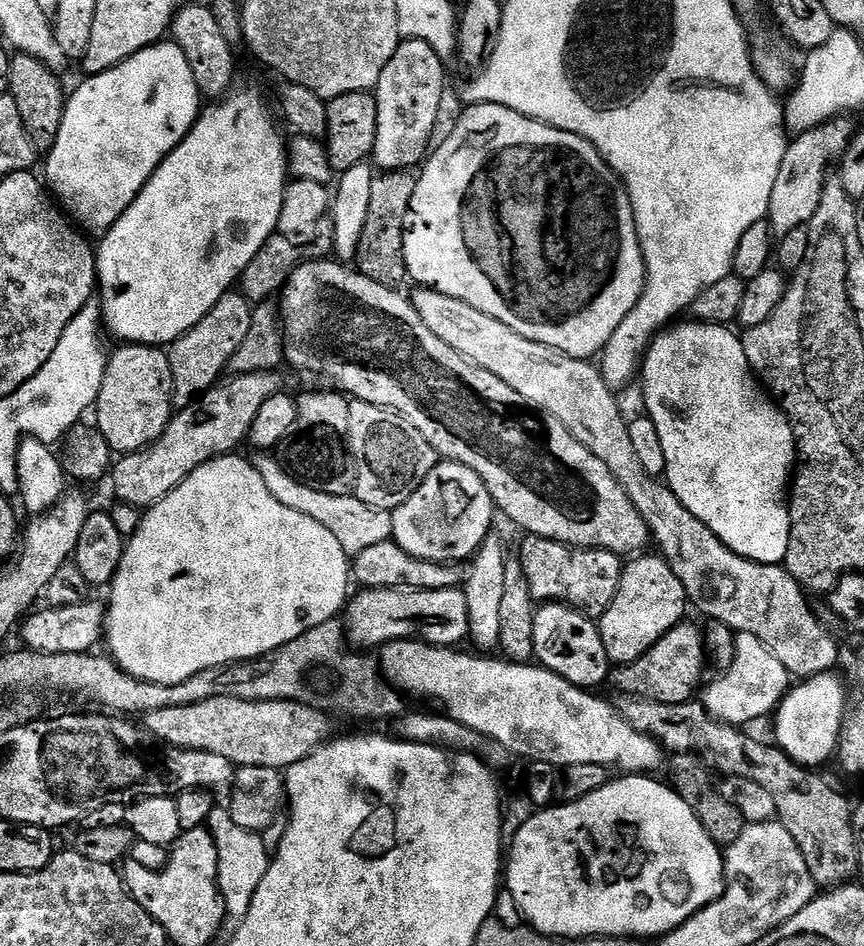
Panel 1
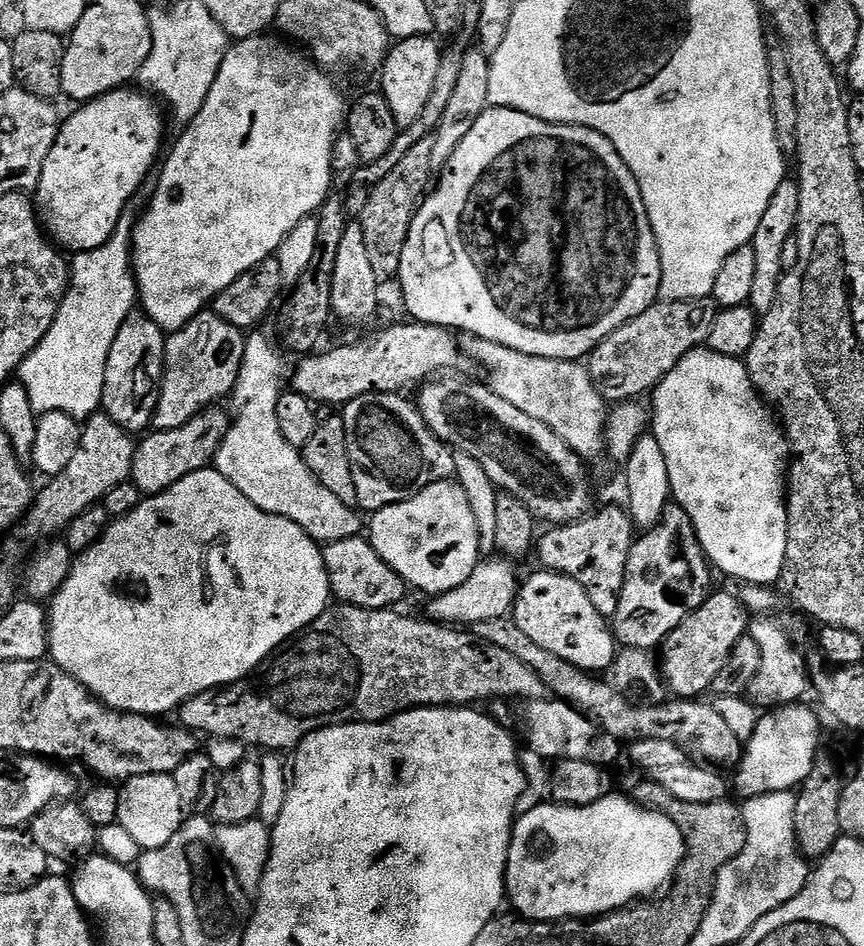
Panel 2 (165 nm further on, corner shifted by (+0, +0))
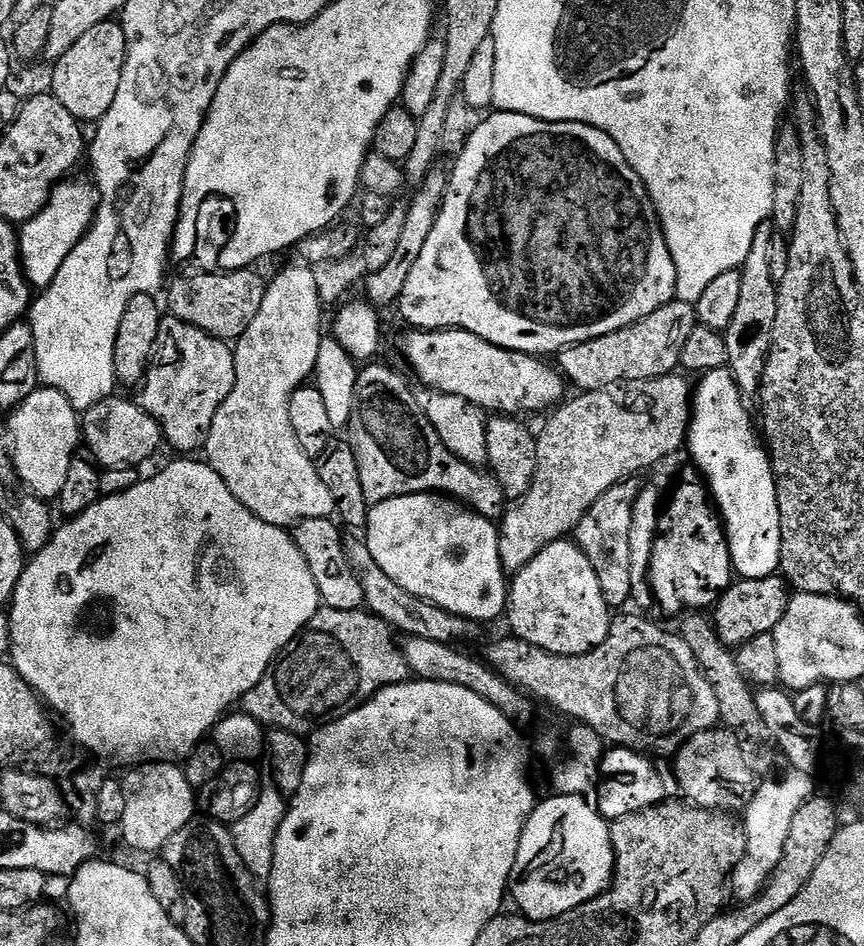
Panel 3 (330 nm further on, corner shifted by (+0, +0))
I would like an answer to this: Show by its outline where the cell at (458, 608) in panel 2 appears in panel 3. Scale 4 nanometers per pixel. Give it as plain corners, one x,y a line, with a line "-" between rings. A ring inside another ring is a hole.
680,374
645,380
635,385
636,392
624,392
615,396
615,391
598,392
581,391
580,396
565,399
547,417
544,429
539,429
536,438
538,450
538,467
530,490
520,500
515,501
505,511
498,524
500,534
500,561
505,573
515,574
528,565
530,561
546,546
556,540
571,537
576,531
578,522
610,490
622,480
639,477
639,472
655,466
659,460
672,456
685,447
688,438
688,426
692,418
690,401
694,396
693,389
683,380

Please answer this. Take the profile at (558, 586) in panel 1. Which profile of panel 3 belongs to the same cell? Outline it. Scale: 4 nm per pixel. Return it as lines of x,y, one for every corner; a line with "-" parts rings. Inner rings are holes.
639,479
622,480
606,490
590,510
578,522
574,533
574,543
590,558
594,574
598,574
598,586
602,586
602,598
606,598
609,609
624,610
632,600
630,582
630,522
634,522
634,504
638,502
642,484

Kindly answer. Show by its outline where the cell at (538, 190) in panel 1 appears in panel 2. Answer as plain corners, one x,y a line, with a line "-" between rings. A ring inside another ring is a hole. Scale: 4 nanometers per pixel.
489,107
478,118
478,122
474,122
470,134
458,142
458,150
450,154
450,162
446,162
434,187
425,195
417,210
410,234
406,238
406,247
402,249
398,285
404,295
404,308
412,315
409,317
413,321
486,338
490,342
498,342
538,358
580,362
609,334
618,330
618,326
638,318
638,314
657,303
661,278
660,251
650,226
650,218
646,214
646,206
642,202
642,190
634,174
630,174
626,162
622,162
618,150
614,150
605,136
593,128
583,128
577,124
551,124
513,108

